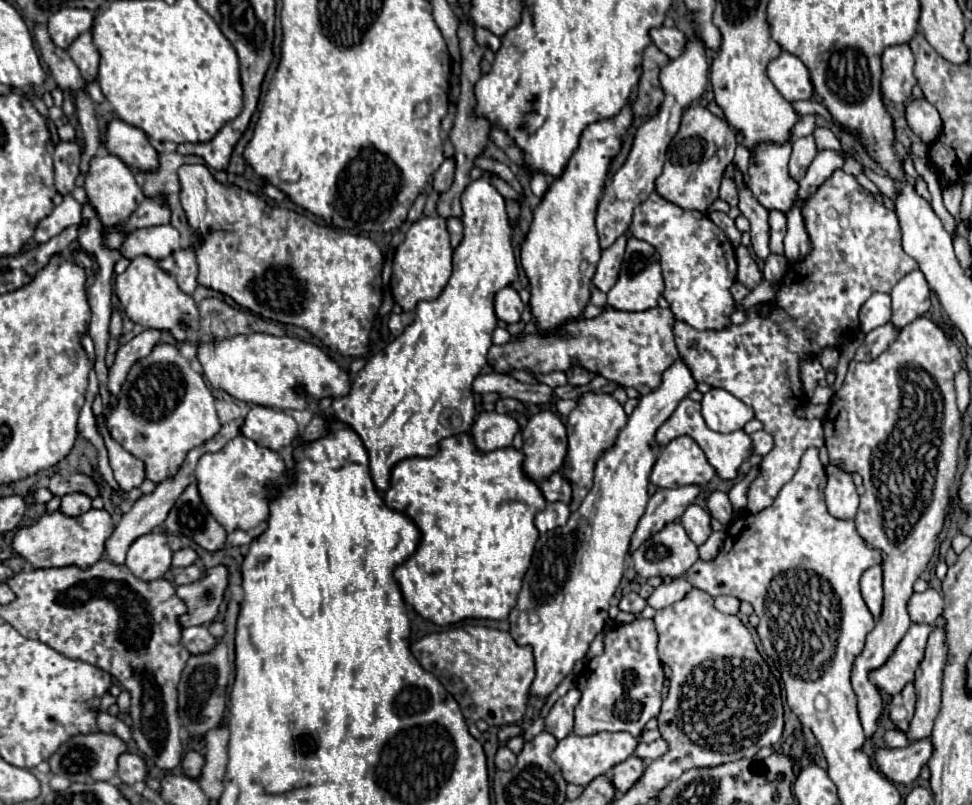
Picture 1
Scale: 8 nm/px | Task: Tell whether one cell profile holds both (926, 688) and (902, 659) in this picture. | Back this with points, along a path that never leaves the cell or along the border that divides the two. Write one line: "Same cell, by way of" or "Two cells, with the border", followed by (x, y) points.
Two cells, with the border (914, 684), (916, 671), (918, 670), (919, 664), (922, 663), (923, 656), (926, 652), (927, 640), (929, 639), (931, 632), (935, 629), (935, 626)

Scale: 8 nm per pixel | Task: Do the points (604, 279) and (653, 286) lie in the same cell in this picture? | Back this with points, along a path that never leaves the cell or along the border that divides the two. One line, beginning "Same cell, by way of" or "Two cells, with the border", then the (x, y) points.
Two cells, with the border (607, 294), (608, 291), (610, 291), (610, 289), (616, 284), (616, 281), (618, 280), (618, 275), (620, 274), (623, 258), (625, 255), (628, 235)

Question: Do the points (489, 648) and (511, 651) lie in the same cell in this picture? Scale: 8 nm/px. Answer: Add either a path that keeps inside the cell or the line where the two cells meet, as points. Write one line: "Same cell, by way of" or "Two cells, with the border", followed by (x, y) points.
Same cell, by way of (503, 648)

